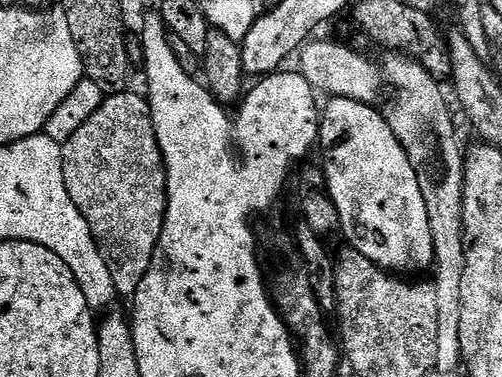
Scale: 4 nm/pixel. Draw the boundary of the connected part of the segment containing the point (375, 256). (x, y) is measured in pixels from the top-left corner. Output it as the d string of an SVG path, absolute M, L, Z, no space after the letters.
M328 98L323 103L322 113L320 115L320 136L318 139L319 149L324 149L324 162L322 161L322 169L324 171L325 180L328 183L328 194L332 197L334 207L338 210L340 217L339 233L344 234L344 238L351 249L357 250L362 256L366 256L366 260L370 260L376 266L381 266L397 276L416 276L419 270L433 269L436 257L434 256L434 240L430 232L430 216L426 212L426 200L422 200L422 188L418 188L418 176L414 176L414 164L410 164L410 158L406 154L405 148L399 143L394 132L391 131L390 124L387 123L385 115L380 110L376 111L375 105L367 102L359 102L358 100L346 100L345 98Z

